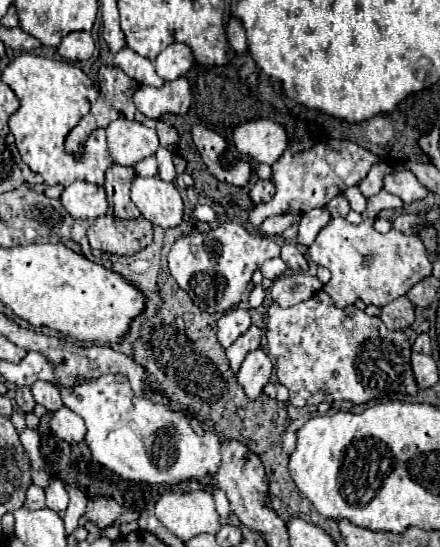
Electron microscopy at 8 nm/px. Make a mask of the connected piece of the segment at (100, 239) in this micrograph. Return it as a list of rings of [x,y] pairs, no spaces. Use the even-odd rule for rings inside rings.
[[[100,216],[88,228],[90,246],[102,252],[118,256],[130,256],[140,252],[152,242],[152,224],[138,216],[134,220],[122,220],[116,216]]]

